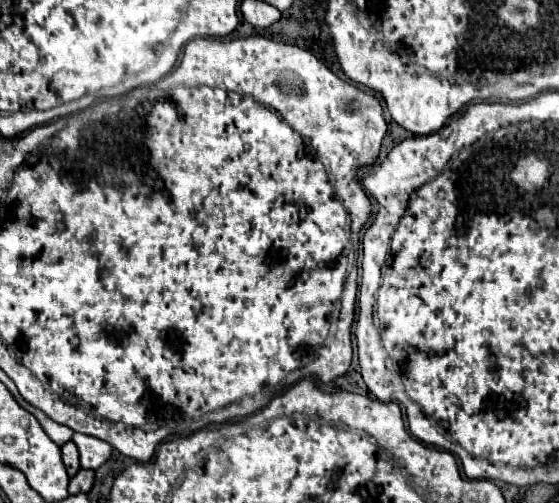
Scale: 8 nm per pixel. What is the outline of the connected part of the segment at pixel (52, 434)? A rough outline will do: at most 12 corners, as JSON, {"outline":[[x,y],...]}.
{"outline":[[19,398],[19,404],[31,412],[47,436],[63,446],[73,430],[49,420],[41,410]]}

